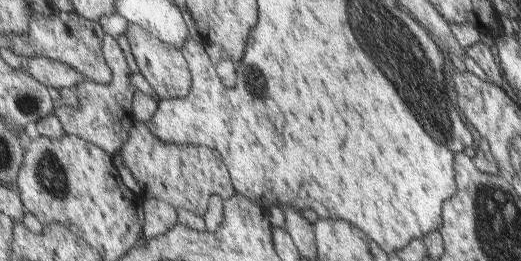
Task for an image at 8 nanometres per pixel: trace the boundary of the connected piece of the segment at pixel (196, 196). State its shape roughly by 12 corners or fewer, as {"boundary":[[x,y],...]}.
{"boundary":[[133,121],[120,158],[145,197],[203,217],[236,193],[221,156]]}

